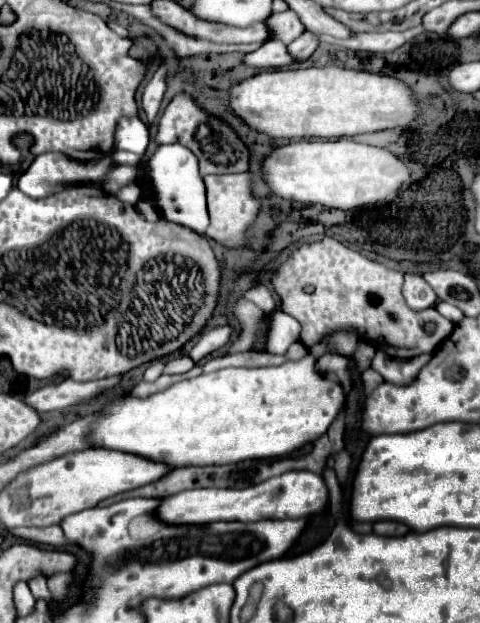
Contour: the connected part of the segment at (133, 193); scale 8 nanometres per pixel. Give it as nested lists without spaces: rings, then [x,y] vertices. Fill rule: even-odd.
[[[131,184],[131,186],[123,186],[119,192],[117,192],[117,198],[121,202],[127,202],[127,204],[135,204],[139,198],[141,198],[141,190],[139,186]]]

